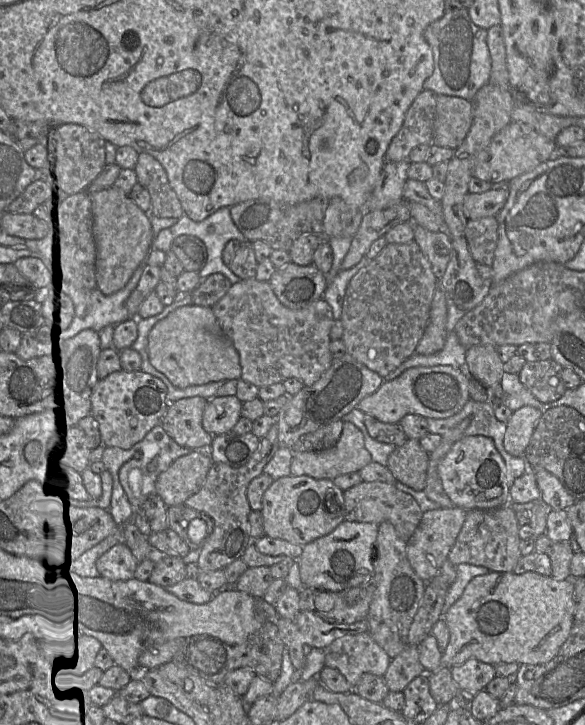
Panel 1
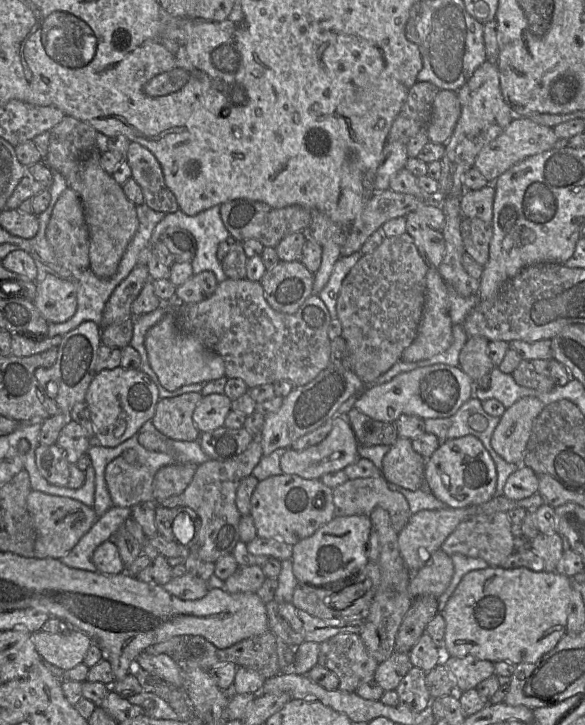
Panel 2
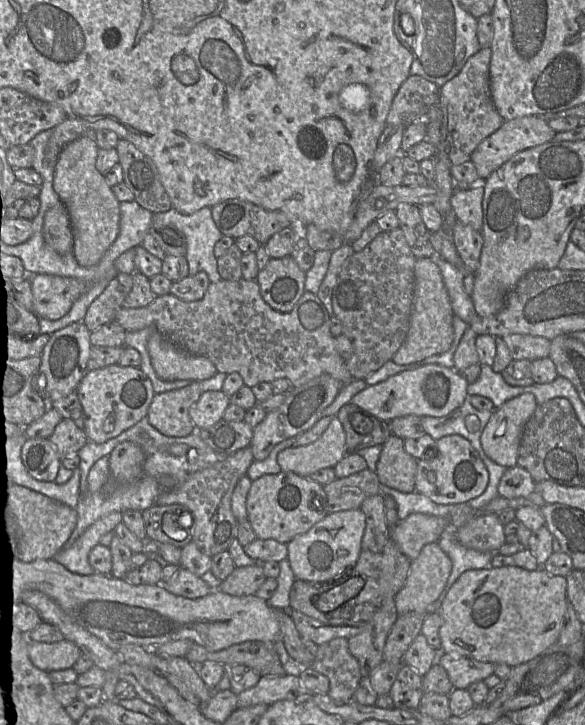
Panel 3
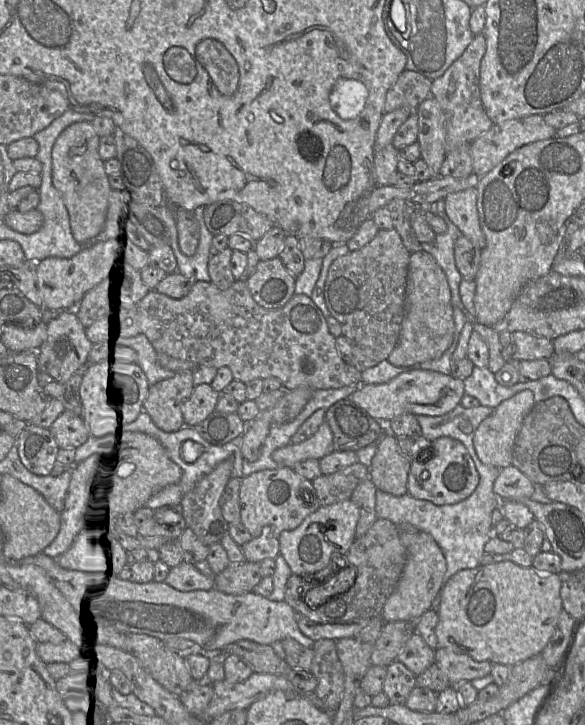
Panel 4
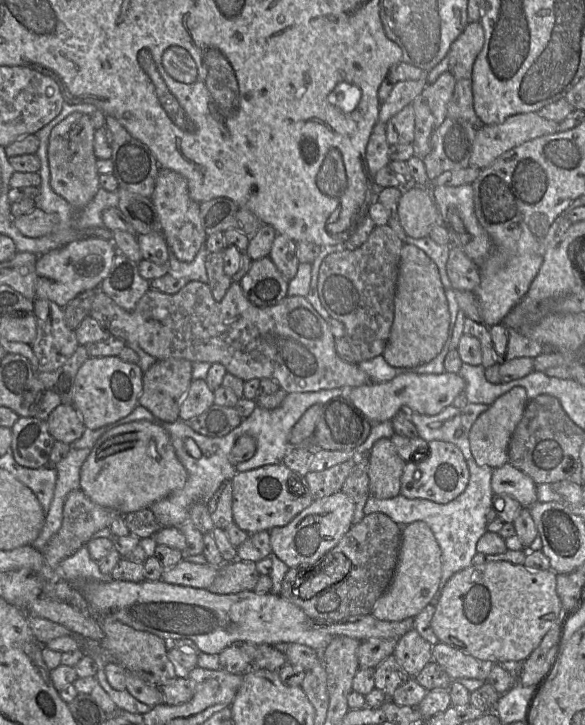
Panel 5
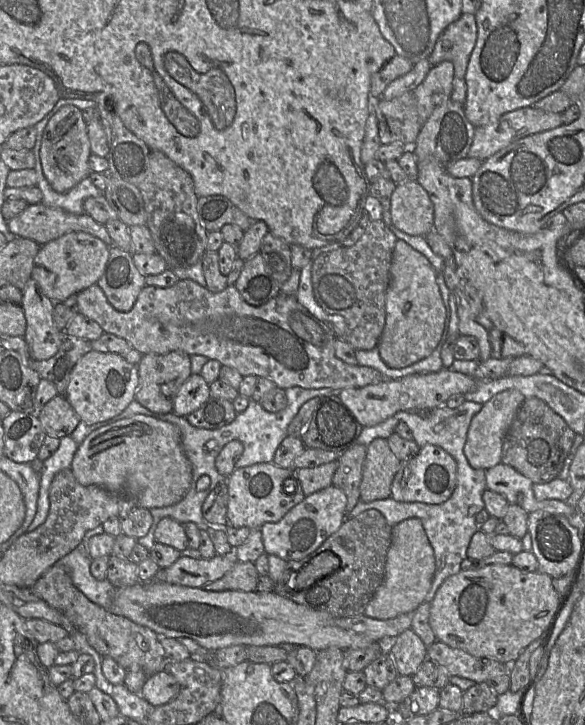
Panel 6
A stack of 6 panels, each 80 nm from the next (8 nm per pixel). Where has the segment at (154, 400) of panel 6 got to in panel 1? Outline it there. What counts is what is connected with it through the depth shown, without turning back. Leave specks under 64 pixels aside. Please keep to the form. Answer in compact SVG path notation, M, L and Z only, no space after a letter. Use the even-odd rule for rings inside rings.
M199 396L175 401L168 405L160 425L180 446L193 451L205 451L213 439L202 426L206 404L207 400Z

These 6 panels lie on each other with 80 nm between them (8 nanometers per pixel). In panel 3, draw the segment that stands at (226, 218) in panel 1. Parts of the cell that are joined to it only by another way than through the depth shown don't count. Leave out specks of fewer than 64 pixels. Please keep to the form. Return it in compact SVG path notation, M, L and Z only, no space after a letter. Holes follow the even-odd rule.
M211 207L185 215L171 208L167 212L152 215L156 227L167 226L181 232L186 240L189 275L205 272L210 282L218 282L221 276L213 249L223 236L212 219Z

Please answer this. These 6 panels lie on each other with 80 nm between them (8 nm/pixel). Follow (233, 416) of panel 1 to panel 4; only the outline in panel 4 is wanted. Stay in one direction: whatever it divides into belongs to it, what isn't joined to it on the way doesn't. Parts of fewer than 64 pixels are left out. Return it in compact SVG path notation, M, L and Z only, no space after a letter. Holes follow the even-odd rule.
M209 384L194 388L189 400L183 406L183 417L187 426L195 426L216 410L219 393Z

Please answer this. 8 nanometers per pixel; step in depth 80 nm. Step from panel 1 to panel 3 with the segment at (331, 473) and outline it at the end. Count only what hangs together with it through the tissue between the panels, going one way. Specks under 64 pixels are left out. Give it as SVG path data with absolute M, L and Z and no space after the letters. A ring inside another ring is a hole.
M334 417L325 432L311 444L288 447L277 456L284 472L308 478L311 474L334 466L348 453L346 436L341 422Z

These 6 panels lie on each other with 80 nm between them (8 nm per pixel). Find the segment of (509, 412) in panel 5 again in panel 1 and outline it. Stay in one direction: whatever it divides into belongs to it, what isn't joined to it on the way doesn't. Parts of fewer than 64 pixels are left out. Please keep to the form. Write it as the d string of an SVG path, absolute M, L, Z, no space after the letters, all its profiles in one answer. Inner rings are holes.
M522 406L513 411L506 422L503 439L505 450L512 456L524 456L542 412L532 406Z

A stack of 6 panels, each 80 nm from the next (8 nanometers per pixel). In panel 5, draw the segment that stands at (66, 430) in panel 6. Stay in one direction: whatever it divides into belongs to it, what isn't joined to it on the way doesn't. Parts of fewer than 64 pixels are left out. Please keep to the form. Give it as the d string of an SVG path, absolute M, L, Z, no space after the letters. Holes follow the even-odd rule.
M61 403L50 413L46 423L53 438L68 445L78 440L86 429L80 413L72 404Z

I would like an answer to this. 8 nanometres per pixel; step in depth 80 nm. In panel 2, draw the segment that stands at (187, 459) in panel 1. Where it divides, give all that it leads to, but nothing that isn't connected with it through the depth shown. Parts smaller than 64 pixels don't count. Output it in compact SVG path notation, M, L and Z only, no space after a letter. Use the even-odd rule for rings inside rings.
M173 464L161 468L153 480L154 501L183 493L191 483L197 468L195 464Z

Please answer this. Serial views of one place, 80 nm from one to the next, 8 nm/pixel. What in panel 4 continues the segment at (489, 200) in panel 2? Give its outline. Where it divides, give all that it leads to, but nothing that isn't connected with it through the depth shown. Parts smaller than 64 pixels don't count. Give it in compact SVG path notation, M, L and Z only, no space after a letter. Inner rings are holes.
M469 188L448 194L444 198L445 211L460 234L468 238L472 244L480 249L486 245L477 209L477 189Z

